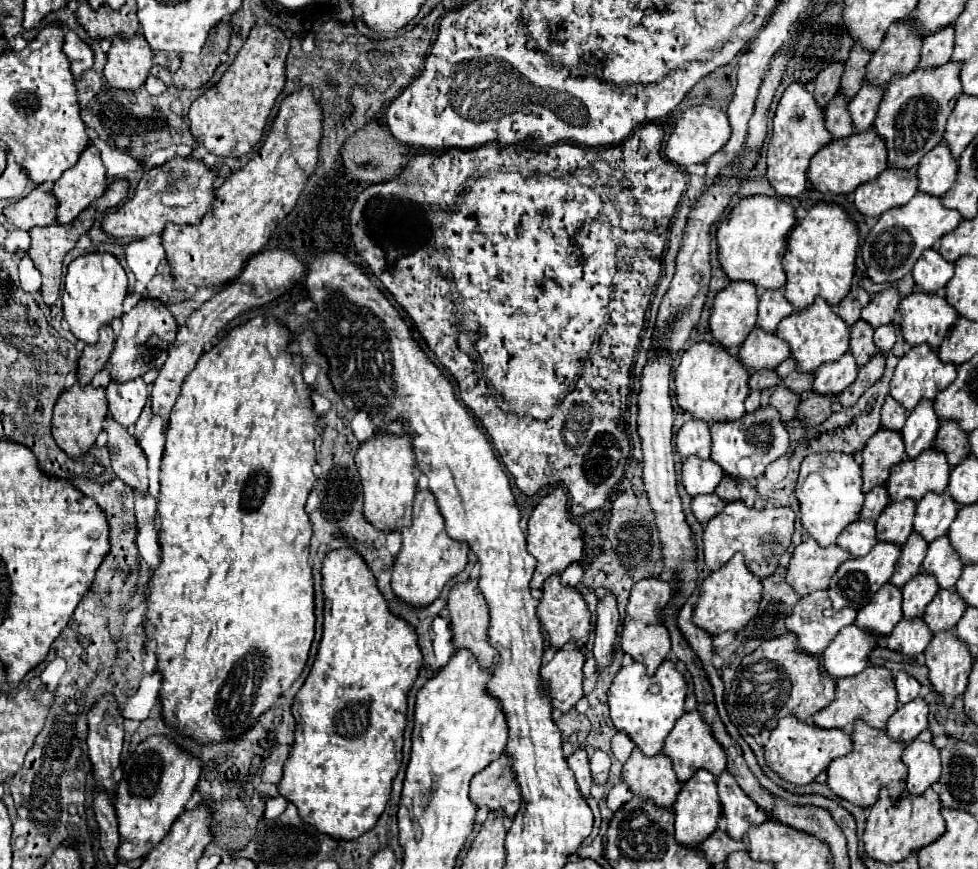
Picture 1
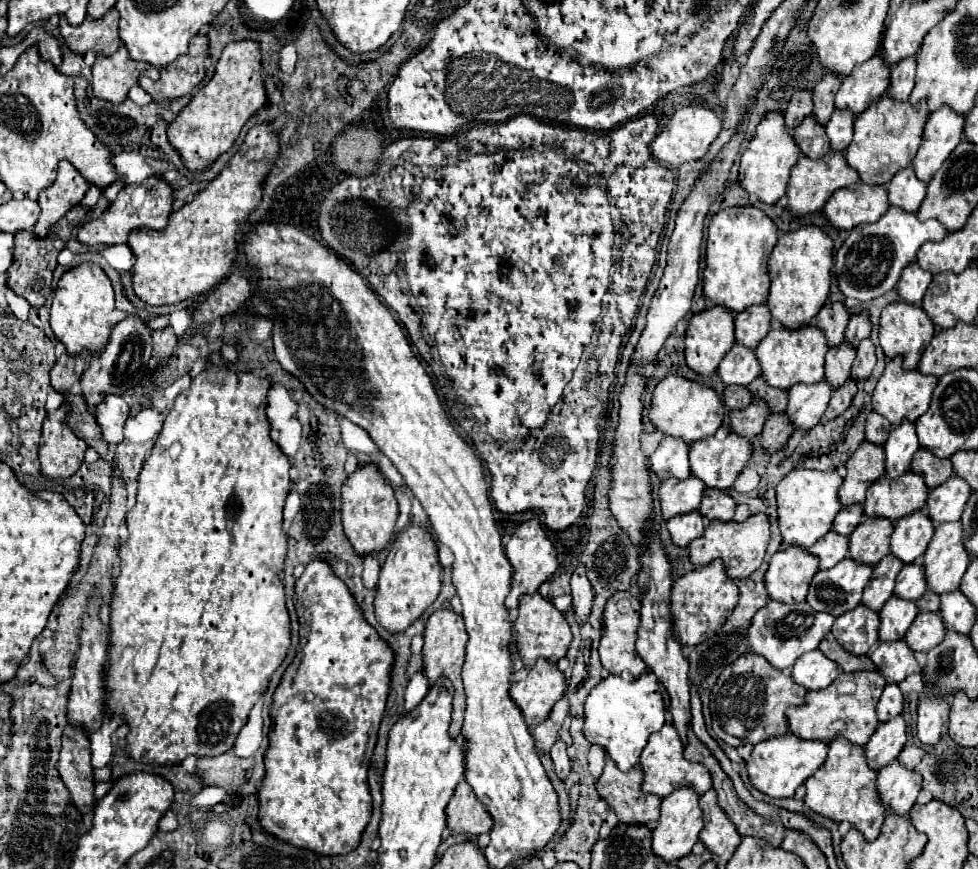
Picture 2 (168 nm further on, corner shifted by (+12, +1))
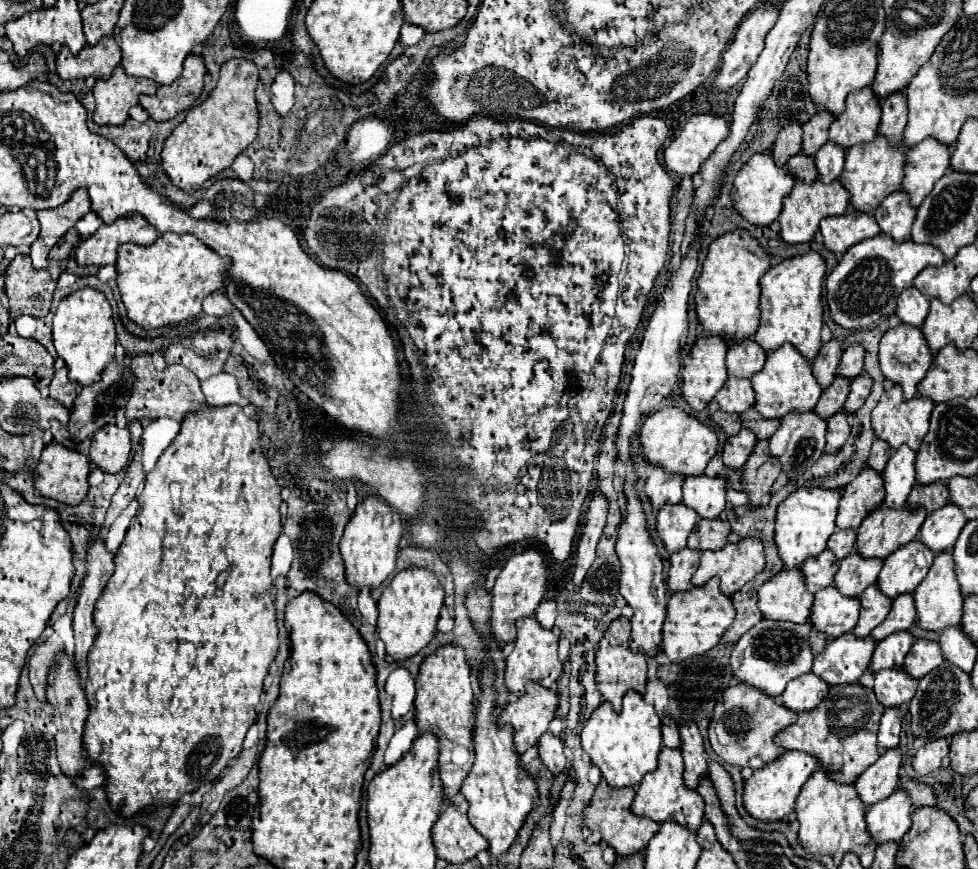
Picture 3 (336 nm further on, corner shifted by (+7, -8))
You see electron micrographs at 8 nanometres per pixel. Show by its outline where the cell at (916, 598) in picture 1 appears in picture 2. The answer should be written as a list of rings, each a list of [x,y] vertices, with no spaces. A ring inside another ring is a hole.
[[[893,596],[883,610],[879,612],[881,618],[881,626],[879,626],[879,640],[881,642],[895,642],[901,640],[907,632],[907,628],[911,626],[911,622],[917,616],[917,606],[907,602],[907,600],[899,600],[897,596]]]

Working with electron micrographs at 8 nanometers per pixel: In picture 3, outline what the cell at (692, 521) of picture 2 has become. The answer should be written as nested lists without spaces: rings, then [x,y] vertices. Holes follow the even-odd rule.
[[[688,547],[680,549],[680,553],[670,555],[672,567],[670,567],[670,577],[668,577],[666,585],[672,593],[688,589],[688,583],[690,583],[694,571],[698,569],[700,557],[702,557],[700,549],[688,549]]]

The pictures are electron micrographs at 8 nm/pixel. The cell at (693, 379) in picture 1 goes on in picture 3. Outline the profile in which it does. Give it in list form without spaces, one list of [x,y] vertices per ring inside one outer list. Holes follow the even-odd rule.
[[[666,407],[646,417],[640,429],[640,443],[644,447],[644,457],[650,463],[662,465],[668,473],[682,473],[688,477],[704,473],[708,461],[718,451],[718,433],[712,425],[698,421],[690,413],[678,407]]]

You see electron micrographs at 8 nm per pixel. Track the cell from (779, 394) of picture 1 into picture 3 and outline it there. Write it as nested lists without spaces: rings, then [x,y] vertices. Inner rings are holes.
[[[742,429],[738,435],[728,437],[728,441],[724,443],[722,449],[722,461],[726,467],[738,469],[746,463],[748,455],[752,453],[756,445],[756,437],[752,437],[752,433],[748,433],[748,429]]]

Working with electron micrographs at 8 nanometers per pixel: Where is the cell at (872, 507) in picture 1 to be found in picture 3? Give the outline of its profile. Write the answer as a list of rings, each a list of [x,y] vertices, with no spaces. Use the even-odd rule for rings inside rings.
[[[838,529],[828,539],[828,549],[838,559],[844,559],[848,553],[852,553],[854,545],[856,545],[856,531],[854,529]]]

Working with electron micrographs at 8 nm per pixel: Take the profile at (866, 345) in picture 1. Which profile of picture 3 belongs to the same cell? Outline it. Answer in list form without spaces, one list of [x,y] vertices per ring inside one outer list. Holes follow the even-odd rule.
[[[834,377],[832,385],[822,391],[822,397],[820,397],[818,405],[814,407],[814,411],[824,419],[832,417],[836,411],[842,409],[844,401],[848,397],[848,387],[850,387],[850,381],[844,381],[844,377]]]

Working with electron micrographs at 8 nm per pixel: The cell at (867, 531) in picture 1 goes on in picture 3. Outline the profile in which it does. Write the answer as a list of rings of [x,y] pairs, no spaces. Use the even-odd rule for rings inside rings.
[[[826,549],[818,557],[812,557],[804,561],[804,565],[800,565],[800,571],[806,575],[808,591],[812,593],[832,585],[832,577],[836,577],[836,569],[840,569],[840,561],[836,561],[836,557],[832,557],[832,553],[828,553]]]

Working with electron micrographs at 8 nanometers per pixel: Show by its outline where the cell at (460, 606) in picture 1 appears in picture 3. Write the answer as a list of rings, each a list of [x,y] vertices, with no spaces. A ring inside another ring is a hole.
[[[442,645],[430,657],[422,661],[420,673],[416,677],[416,723],[420,733],[434,731],[440,739],[440,775],[444,781],[446,799],[458,793],[464,777],[474,763],[472,747],[472,683],[470,665],[466,663],[466,653],[460,645]]]

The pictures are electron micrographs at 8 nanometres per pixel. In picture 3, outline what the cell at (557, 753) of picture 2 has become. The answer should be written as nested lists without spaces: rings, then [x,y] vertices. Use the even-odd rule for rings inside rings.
[[[544,733],[538,741],[538,753],[540,753],[540,759],[544,761],[544,765],[554,773],[554,775],[560,775],[564,773],[566,769],[566,755],[564,755],[564,745],[558,737],[550,735],[550,733]]]

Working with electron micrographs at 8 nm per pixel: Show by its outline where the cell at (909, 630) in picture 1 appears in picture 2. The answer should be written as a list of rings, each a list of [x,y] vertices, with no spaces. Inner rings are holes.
[[[905,640],[893,644],[877,644],[877,648],[869,656],[877,668],[877,672],[885,678],[887,684],[899,684],[909,674],[921,672],[915,654],[907,648]]]

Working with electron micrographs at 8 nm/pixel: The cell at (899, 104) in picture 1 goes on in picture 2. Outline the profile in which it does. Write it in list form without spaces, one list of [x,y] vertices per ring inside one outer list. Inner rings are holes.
[[[883,96],[879,104],[871,104],[863,116],[857,116],[855,136],[845,150],[845,160],[851,168],[857,170],[859,180],[869,186],[883,186],[899,170],[907,168],[921,144],[923,124],[927,116],[929,112],[923,110],[923,104],[919,104],[919,108],[911,108],[909,102],[895,102],[889,96]]]

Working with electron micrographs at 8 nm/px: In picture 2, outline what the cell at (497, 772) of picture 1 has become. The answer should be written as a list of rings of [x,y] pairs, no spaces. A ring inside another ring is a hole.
[[[465,780],[457,784],[453,798],[445,808],[445,816],[451,834],[479,836],[491,830],[491,816],[487,816],[487,810],[471,796],[471,786]]]

